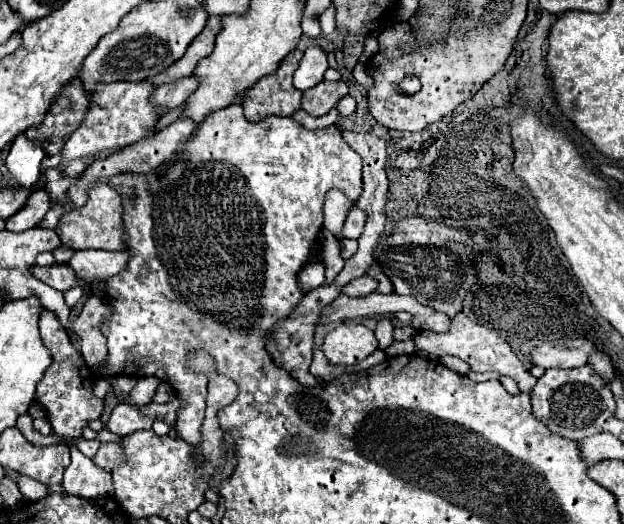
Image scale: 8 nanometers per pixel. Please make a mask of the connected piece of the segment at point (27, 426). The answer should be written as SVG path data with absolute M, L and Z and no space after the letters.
M24 413L24 415L18 417L16 427L20 429L20 433L22 433L32 445L56 445L56 443L67 443L65 438L58 437L55 434L48 436L40 435L40 433L32 427L32 417L30 417L28 413Z

